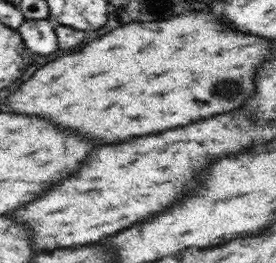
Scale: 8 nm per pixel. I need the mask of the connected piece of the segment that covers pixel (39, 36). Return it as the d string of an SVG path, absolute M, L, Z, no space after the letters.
M26 19L18 30L30 51L40 55L50 55L58 49L55 26L46 19Z

